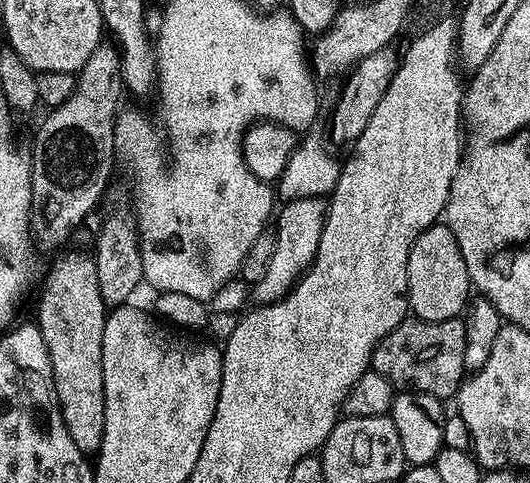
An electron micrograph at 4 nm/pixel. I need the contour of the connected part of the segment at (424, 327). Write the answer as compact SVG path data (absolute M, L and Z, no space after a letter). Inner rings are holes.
M406 318L401 321L391 334L377 341L371 361L372 371L383 374L393 383L394 389L408 390L411 392L422 392L428 396L438 398L456 397L457 389L460 388L462 380L466 379L467 369L463 350L465 349L465 321L458 318L455 320L444 320L443 322L427 322L416 318Z

